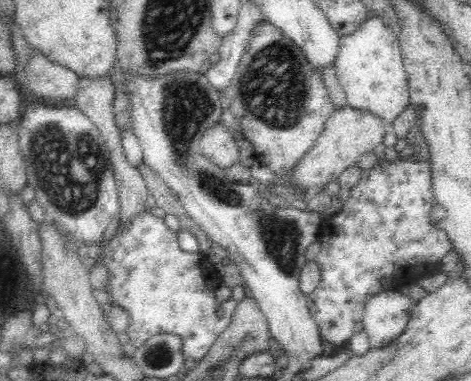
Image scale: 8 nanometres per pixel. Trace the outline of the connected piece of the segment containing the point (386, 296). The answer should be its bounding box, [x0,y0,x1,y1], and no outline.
[362,289,414,347]

